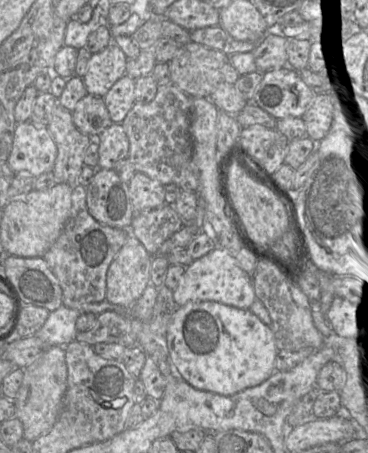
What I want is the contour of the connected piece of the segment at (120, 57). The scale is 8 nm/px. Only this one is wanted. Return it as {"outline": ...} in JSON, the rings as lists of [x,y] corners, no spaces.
{"outline":[[[113,41],[102,51],[92,54],[82,77],[87,93],[104,97],[126,74],[127,60],[125,53]]]}

